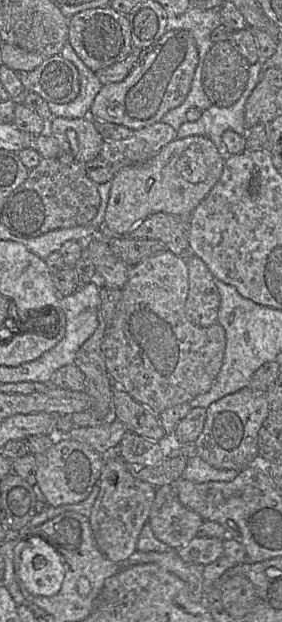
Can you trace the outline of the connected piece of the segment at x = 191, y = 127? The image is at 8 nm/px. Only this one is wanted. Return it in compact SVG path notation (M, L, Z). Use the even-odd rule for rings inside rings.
M262 61L250 65L249 78L242 96L230 107L211 105L195 122L185 121L177 130L177 138L204 136L209 138L219 150L223 150L222 135L226 130L246 136L244 120L245 105L255 86L260 81Z

